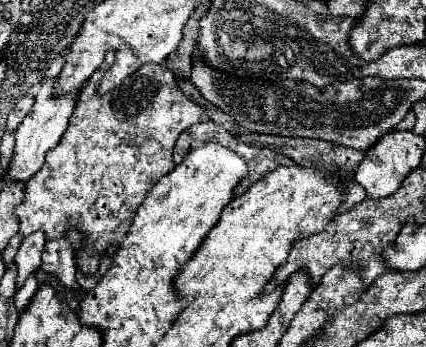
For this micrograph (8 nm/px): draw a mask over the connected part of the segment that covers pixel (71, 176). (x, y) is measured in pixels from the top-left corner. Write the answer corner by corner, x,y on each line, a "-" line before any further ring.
142,66
128,76
122,86
102,96
98,94
98,86
100,82
94,78
82,86
82,96
78,97
76,110
70,116
70,124
62,140
46,154
42,170
38,170
38,174
34,174
34,178
30,178
26,184
24,202
16,206
20,232
24,236
42,230
46,232
46,240
54,240
64,236
70,226
82,230
86,240
84,248
76,256
76,264
86,274
94,274
106,250
126,238
132,218
136,216
136,210
144,202
146,194
174,168
172,150
178,136
192,124
208,122
206,110
182,94
172,70
166,66

